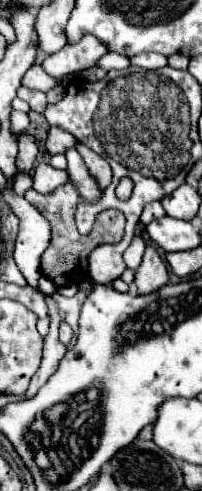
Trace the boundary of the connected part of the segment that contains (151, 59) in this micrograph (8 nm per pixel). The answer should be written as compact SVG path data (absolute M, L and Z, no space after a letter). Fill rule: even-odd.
M145 52L145 54L137 54L131 58L133 66L145 68L145 70L157 70L165 66L165 56L157 54L157 52Z

